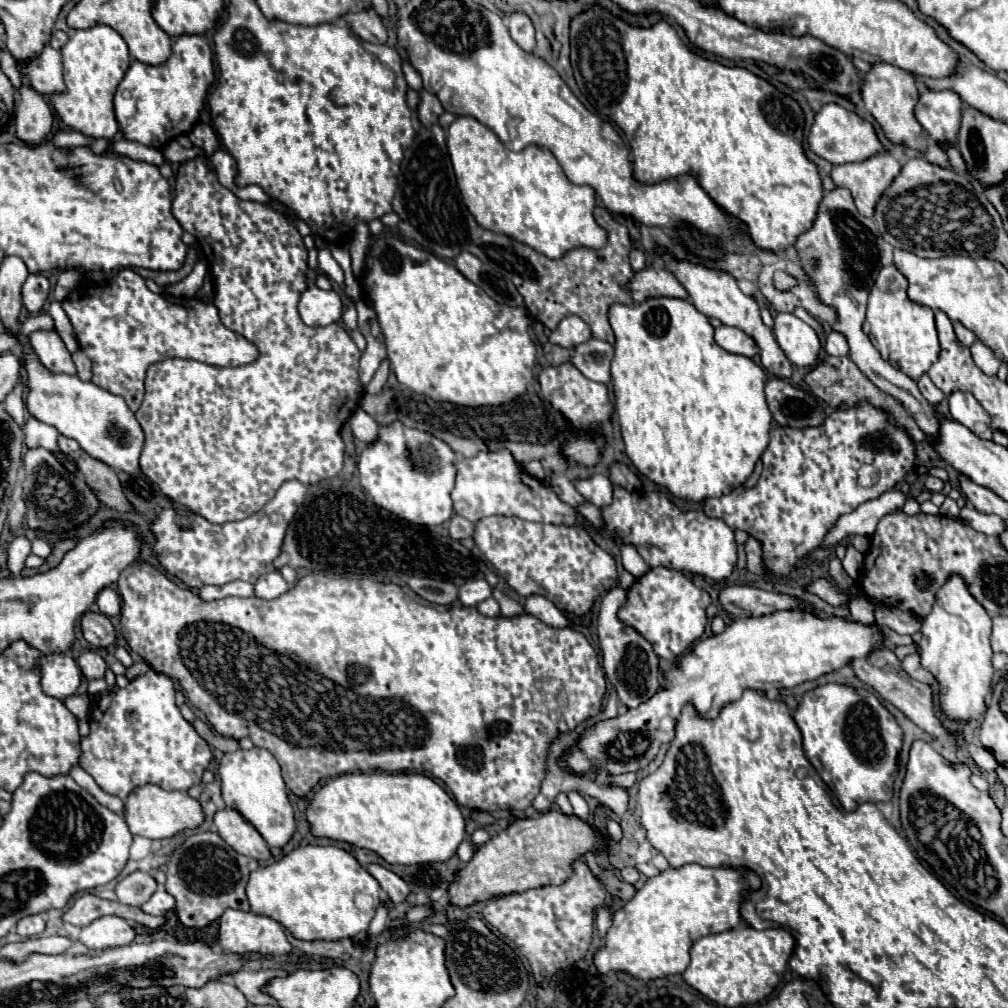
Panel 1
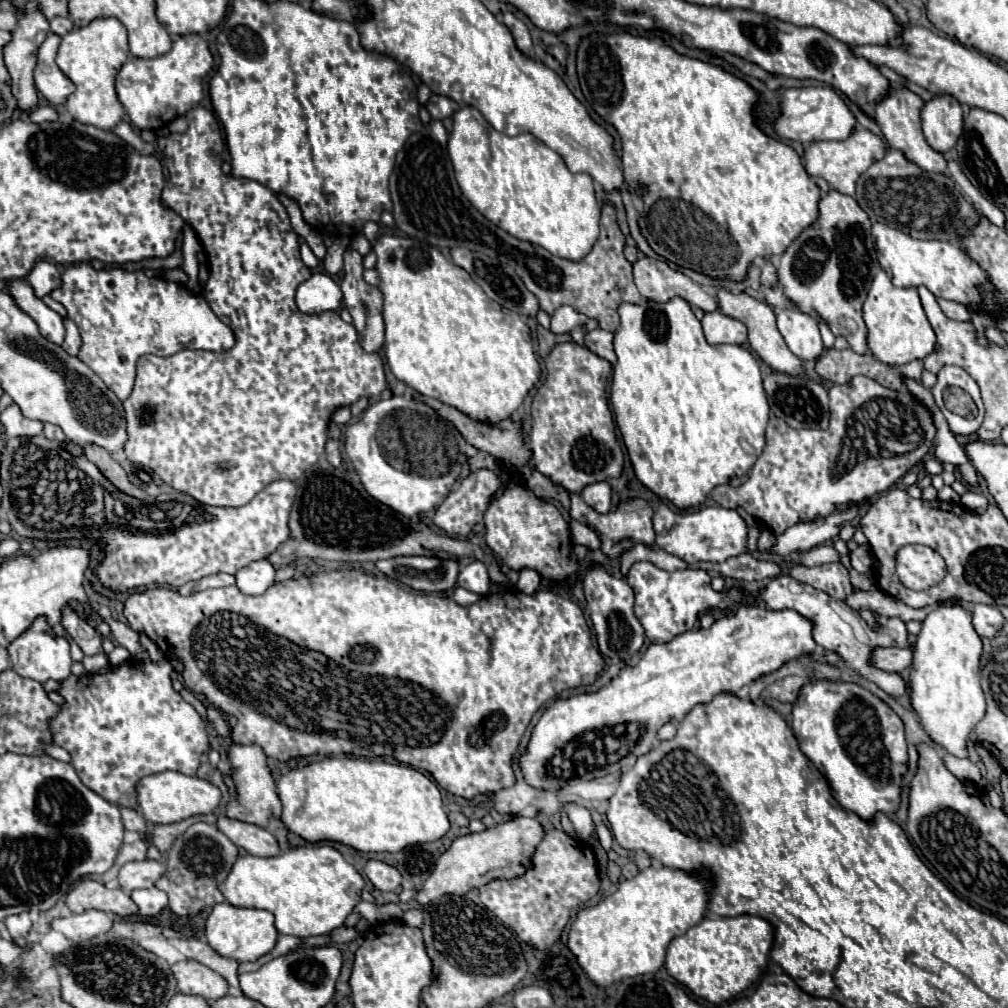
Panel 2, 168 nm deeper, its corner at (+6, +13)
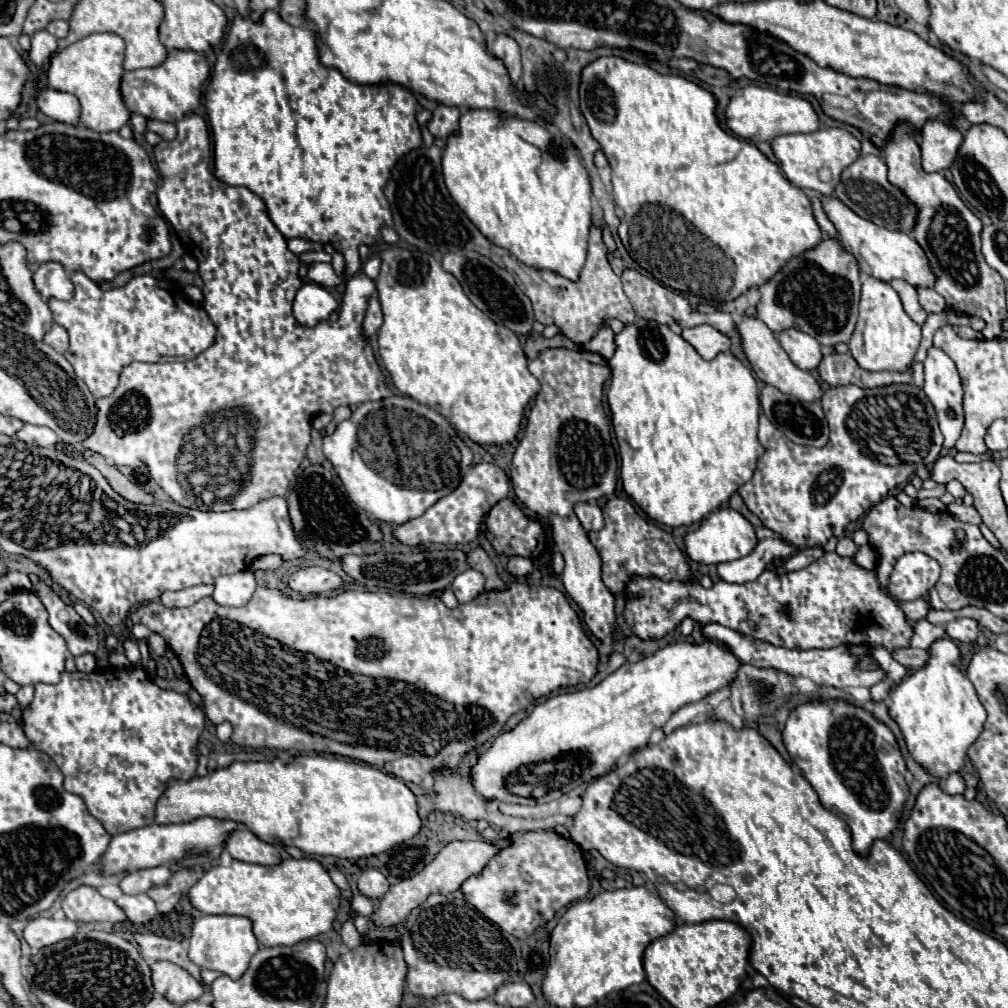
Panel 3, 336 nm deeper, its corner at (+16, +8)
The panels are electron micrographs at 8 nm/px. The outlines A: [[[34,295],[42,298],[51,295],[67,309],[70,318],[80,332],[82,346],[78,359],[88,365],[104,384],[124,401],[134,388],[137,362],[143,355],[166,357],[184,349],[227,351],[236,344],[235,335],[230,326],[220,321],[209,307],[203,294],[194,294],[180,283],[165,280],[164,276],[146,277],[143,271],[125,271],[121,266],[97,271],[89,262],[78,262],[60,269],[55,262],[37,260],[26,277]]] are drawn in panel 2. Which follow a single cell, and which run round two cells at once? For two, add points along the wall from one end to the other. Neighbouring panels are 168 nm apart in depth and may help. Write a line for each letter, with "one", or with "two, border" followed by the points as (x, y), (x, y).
A: two, border (61, 269), (60, 283), (49, 293)

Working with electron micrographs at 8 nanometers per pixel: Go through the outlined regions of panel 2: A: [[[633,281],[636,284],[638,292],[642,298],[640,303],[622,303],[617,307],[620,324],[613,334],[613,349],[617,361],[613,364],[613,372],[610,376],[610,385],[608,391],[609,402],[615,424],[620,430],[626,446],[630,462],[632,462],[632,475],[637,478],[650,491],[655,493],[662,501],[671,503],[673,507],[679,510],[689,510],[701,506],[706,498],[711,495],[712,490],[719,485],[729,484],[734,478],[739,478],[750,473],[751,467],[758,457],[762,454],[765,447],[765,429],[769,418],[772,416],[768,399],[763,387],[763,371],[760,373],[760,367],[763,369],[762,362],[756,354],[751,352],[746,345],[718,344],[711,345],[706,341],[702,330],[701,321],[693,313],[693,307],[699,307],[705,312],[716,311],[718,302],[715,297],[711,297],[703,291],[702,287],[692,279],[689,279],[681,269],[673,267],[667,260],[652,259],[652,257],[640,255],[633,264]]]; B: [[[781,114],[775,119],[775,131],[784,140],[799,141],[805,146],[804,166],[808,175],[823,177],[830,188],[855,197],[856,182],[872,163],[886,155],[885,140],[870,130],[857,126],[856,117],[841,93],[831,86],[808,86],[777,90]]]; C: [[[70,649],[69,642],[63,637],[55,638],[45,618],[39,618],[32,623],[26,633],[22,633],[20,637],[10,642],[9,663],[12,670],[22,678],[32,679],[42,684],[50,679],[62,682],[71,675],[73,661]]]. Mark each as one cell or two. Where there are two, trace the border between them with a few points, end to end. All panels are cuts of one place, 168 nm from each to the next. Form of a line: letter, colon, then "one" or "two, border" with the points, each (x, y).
A: two, border (642, 299), (664, 301), (676, 295), (681, 296), (692, 307)
B: two, border (857, 126), (844, 140), (817, 140), (805, 146)
C: one

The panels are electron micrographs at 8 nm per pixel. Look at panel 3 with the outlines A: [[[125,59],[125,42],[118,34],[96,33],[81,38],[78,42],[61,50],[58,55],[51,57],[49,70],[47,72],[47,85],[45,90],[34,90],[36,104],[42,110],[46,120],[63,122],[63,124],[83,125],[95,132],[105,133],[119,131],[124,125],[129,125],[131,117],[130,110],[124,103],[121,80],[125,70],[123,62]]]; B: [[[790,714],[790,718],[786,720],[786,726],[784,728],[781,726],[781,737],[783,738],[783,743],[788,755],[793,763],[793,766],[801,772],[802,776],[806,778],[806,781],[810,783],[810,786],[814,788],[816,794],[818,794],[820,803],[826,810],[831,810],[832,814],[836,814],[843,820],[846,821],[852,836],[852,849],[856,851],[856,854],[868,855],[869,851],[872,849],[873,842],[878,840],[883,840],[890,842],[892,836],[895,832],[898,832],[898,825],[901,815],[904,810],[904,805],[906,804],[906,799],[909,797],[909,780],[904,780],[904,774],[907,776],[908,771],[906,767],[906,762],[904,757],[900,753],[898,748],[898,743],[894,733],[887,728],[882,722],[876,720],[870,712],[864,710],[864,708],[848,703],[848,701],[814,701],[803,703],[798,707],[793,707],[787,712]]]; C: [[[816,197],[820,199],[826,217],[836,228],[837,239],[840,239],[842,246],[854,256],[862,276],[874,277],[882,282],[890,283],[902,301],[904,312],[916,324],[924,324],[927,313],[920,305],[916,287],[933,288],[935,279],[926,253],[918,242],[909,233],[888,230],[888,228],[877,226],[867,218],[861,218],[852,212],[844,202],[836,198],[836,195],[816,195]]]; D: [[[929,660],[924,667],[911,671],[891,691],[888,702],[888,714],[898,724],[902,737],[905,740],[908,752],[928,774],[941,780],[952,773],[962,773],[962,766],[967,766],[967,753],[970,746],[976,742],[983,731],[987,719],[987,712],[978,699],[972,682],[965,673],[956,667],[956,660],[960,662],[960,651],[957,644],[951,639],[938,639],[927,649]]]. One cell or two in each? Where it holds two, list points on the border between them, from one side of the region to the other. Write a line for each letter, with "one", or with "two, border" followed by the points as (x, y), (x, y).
A: two, border (48, 87), (69, 92), (78, 100), (80, 104), (79, 121), (81, 124)
B: one
C: two, border (889, 282), (892, 279), (899, 278), (915, 287)
D: one

